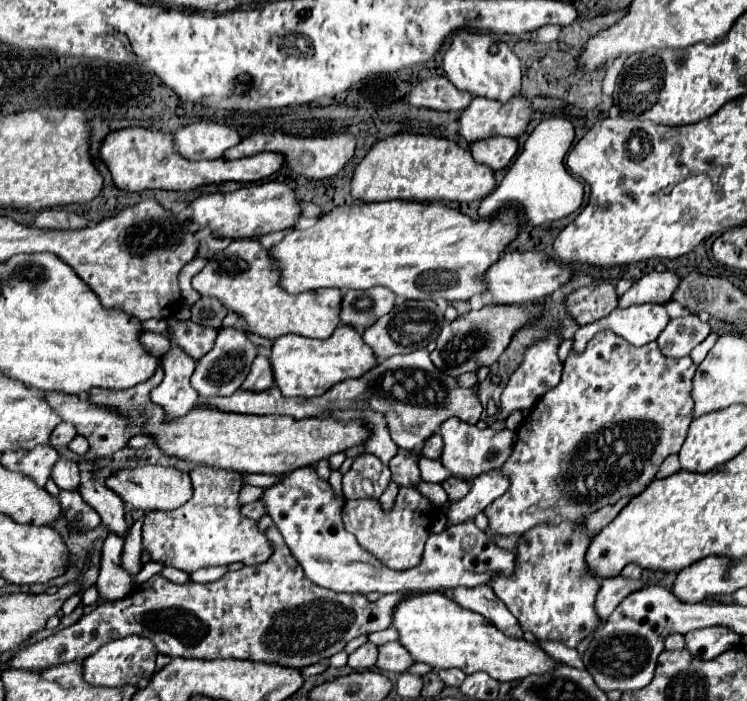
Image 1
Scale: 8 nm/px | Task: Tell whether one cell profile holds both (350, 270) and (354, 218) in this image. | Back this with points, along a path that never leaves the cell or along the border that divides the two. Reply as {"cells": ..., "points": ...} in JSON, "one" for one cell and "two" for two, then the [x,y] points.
{"cells":"one","points":[[334,270]]}

